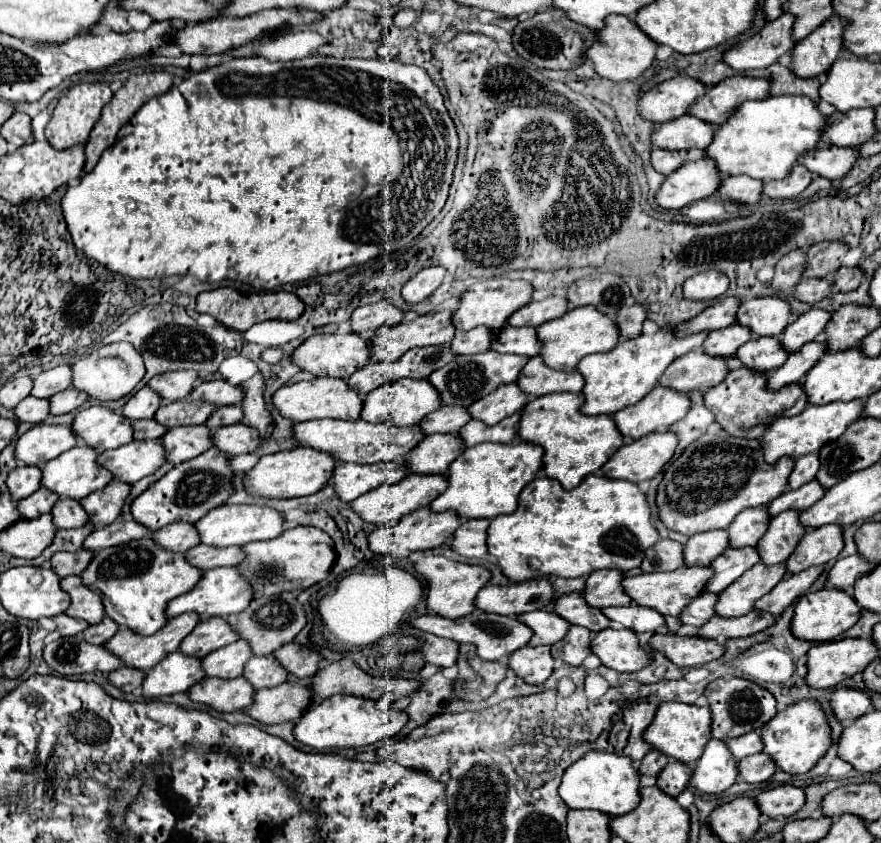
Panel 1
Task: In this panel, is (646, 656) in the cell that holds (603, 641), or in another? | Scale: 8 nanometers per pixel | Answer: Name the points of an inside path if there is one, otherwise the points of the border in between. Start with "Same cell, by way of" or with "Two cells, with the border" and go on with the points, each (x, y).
Same cell, by way of (605, 645)

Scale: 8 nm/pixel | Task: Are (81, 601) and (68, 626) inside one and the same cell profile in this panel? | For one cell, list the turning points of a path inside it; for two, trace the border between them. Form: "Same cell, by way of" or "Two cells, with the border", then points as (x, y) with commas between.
Two cells, with the border (66, 613), (69, 614), (69, 617), (76, 617), (82, 619), (83, 621), (86, 621), (88, 622), (88, 624), (91, 625)

